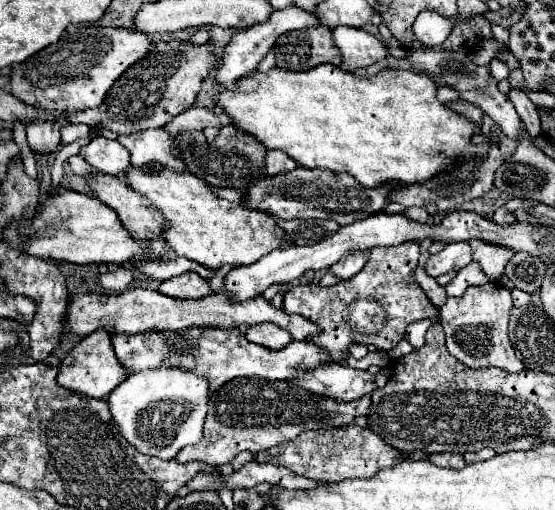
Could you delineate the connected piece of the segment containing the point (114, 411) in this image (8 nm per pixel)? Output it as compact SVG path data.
M180 368L144 370L116 386L106 402L114 424L132 446L146 456L172 460L180 448L202 438L202 424L208 412L208 382Z

